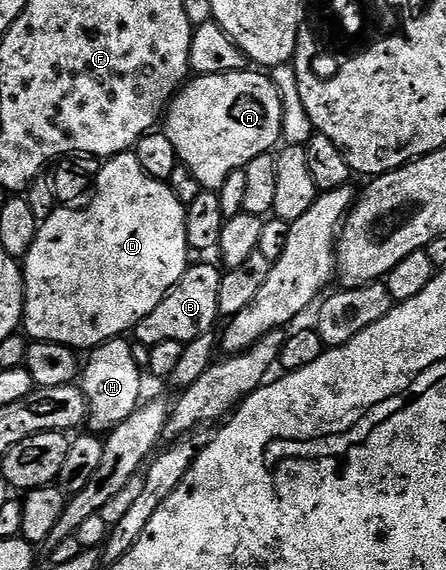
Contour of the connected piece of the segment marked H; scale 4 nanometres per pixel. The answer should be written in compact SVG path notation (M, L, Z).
M117 338L107 340L87 353L86 363L82 368L82 375L78 380L78 387L84 393L84 400L88 403L87 427L93 433L107 434L117 428L141 403L140 376L142 370L134 362L131 353L131 343L127 339Z

